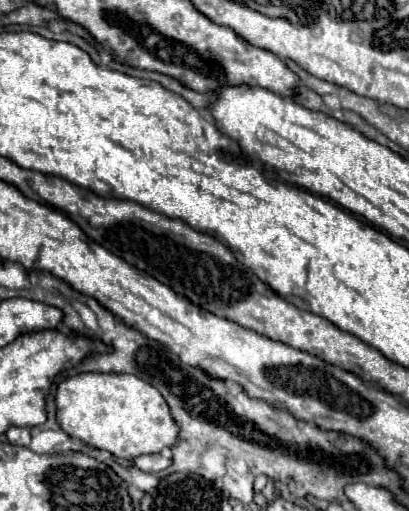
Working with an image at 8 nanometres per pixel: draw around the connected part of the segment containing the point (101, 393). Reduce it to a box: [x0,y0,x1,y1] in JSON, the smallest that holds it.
[54,374,178,460]

